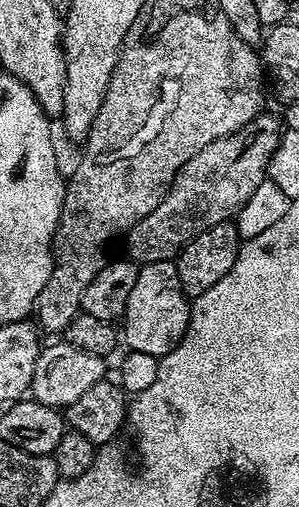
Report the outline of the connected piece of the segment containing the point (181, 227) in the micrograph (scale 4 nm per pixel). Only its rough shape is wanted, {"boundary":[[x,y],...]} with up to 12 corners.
{"boundary":[[270,111],[201,147],[125,234],[139,265],[178,258],[268,180]]}

